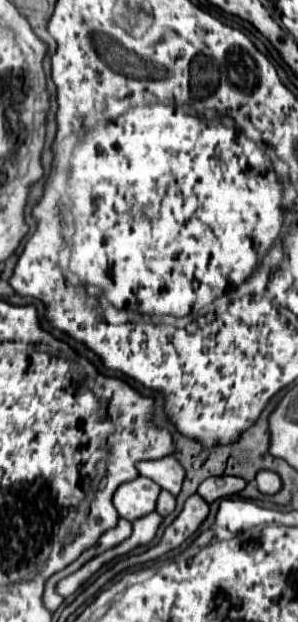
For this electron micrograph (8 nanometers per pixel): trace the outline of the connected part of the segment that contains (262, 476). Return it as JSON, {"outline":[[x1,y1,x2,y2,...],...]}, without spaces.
{"outline":[[259,470,255,476,255,482,263,494,275,494,281,490,281,478,279,478,279,474,275,474,271,470]]}

